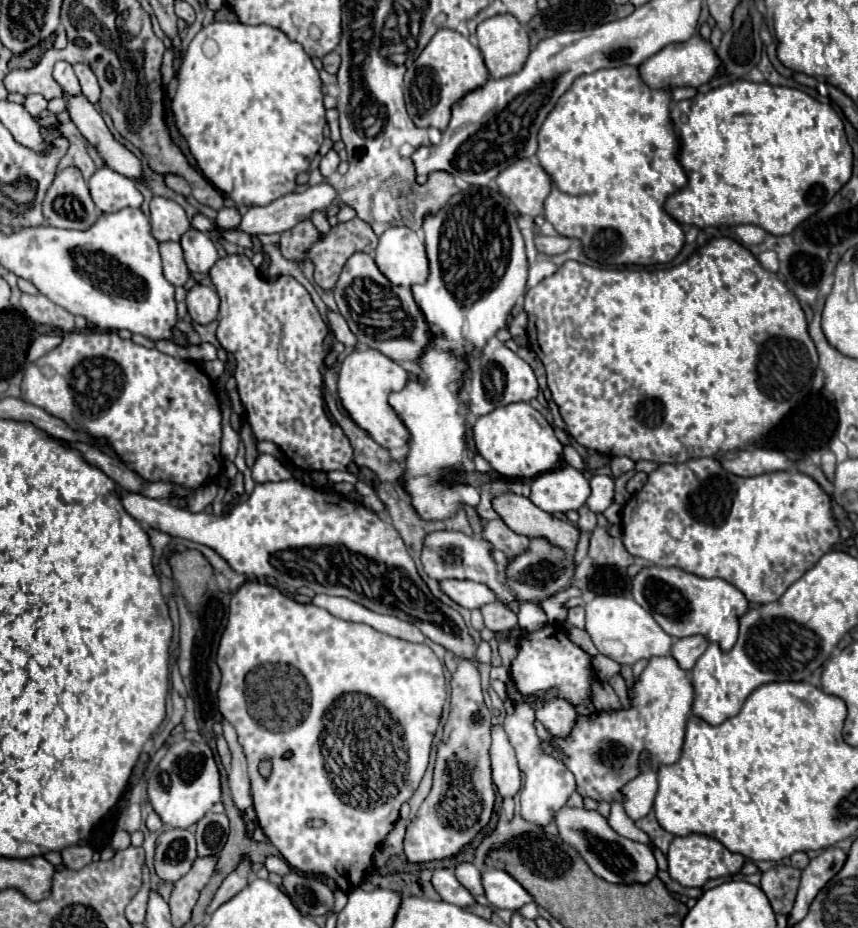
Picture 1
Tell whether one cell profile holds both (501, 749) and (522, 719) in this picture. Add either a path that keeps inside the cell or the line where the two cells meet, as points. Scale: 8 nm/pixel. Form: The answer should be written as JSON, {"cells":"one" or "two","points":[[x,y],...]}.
{"cells":"two","points":[[503,726],[514,748],[520,771],[524,774],[523,787],[517,797]]}

